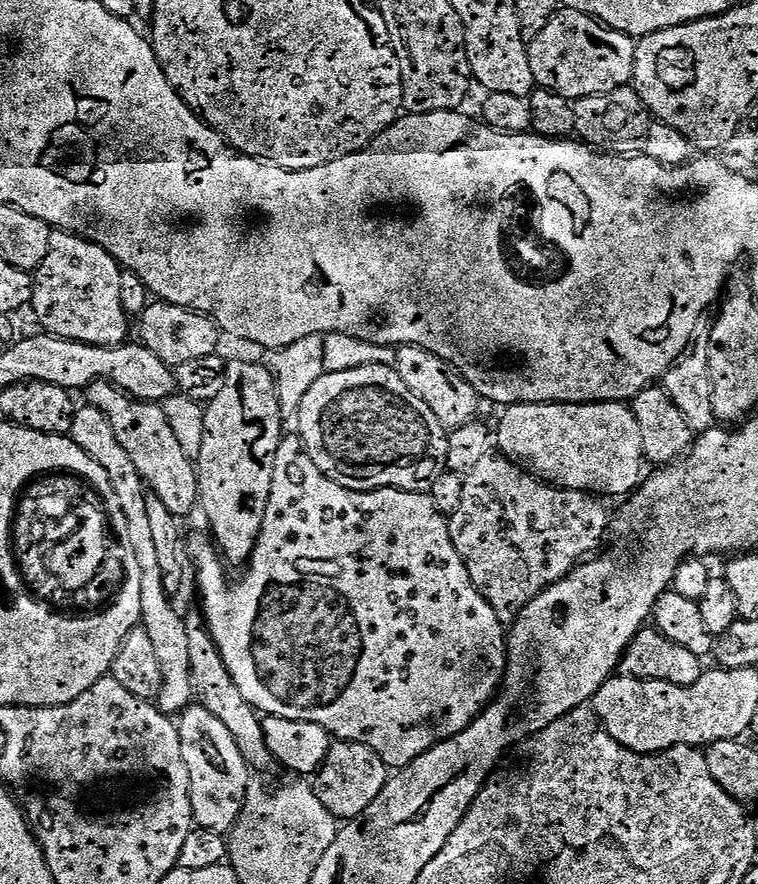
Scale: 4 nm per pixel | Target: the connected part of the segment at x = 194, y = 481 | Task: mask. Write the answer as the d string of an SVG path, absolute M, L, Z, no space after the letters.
M98 380L86 389L87 403L97 408L109 420L114 436L122 444L122 449L130 454L130 459L137 466L138 474L143 477L145 485L160 498L161 502L178 516L188 516L196 508L196 499L202 496L202 480L196 477L193 457L182 450L174 430L170 426L167 411L159 403L151 400L136 400L108 380Z

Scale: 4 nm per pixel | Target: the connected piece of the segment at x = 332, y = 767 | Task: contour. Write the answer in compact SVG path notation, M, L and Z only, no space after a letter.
M336 742L328 751L324 767L315 777L314 791L316 797L326 806L326 810L331 812L337 821L344 822L362 815L383 794L384 787L388 784L388 775L390 769L383 758L365 744Z

